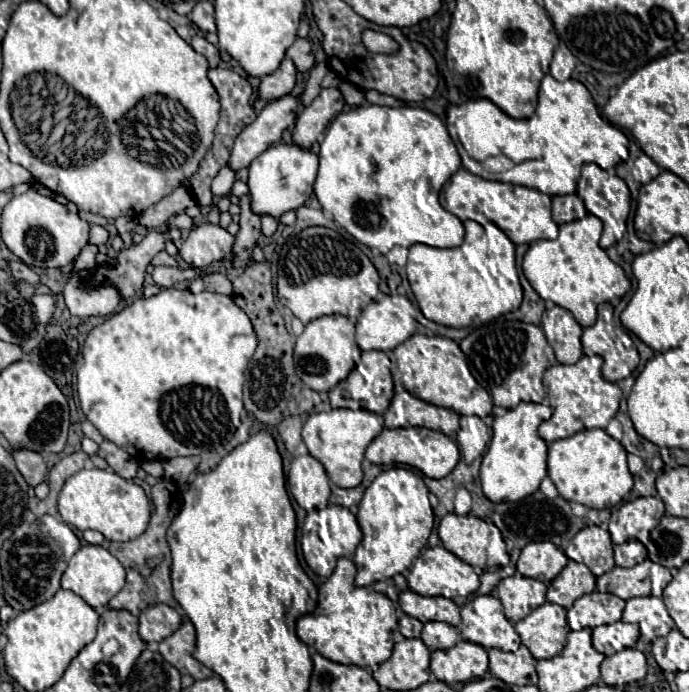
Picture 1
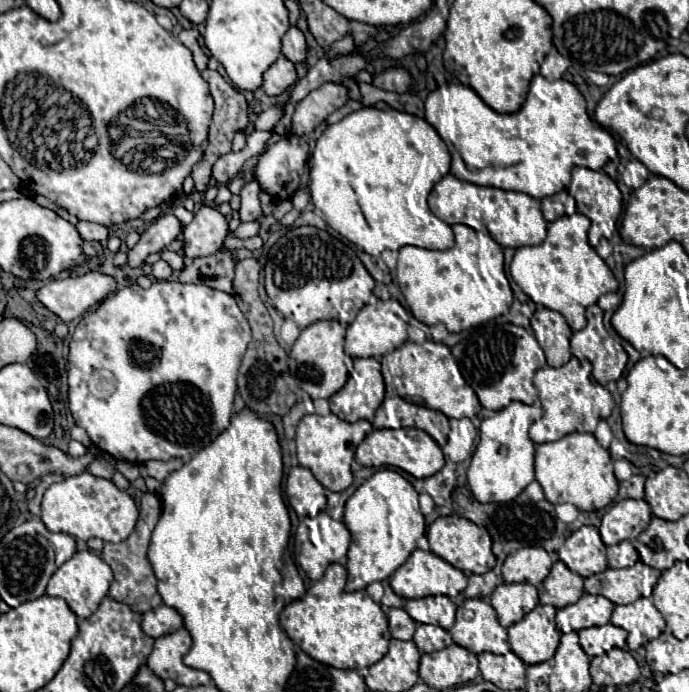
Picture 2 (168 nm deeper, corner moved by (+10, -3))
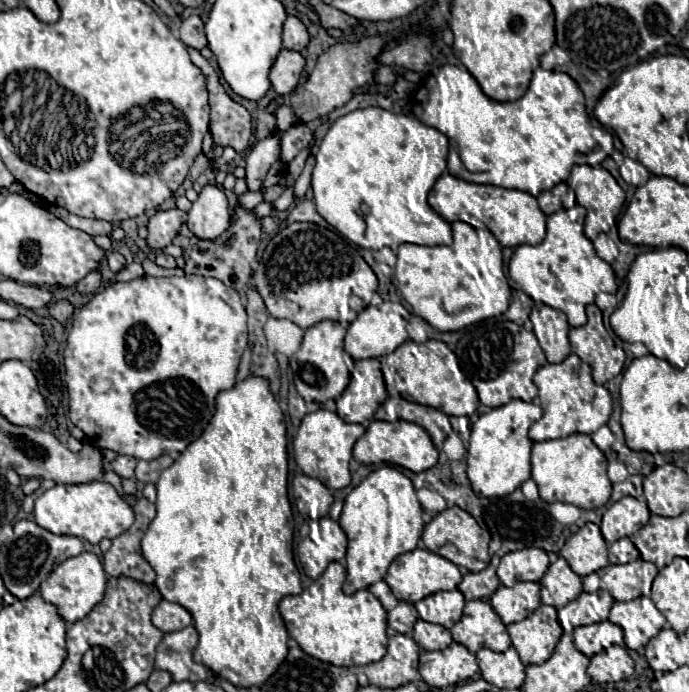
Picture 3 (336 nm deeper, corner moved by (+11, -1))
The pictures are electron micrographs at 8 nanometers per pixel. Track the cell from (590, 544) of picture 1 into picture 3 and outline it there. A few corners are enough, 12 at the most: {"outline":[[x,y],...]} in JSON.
{"outline":[[586,522],[560,555],[580,576],[608,566],[600,526]]}

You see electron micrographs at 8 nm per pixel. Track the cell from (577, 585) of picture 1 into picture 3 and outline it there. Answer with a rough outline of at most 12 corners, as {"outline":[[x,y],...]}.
{"outline":[[564,558],[540,580],[542,602],[566,606],[582,592],[580,576]]}

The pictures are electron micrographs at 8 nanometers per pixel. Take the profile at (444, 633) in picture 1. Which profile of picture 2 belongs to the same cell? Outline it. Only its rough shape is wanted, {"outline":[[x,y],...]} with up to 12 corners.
{"outline":[[417,624],[413,642],[419,652],[437,652],[453,644],[437,624]]}

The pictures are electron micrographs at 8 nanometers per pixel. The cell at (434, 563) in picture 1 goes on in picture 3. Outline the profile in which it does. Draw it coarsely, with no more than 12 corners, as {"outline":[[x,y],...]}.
{"outline":[[430,552],[398,556],[384,578],[398,600],[454,590],[456,564]]}

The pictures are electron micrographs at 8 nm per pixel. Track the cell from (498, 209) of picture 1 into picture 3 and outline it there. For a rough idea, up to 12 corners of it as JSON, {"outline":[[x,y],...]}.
{"outline":[[442,174],[428,204],[502,246],[540,244],[546,214],[522,190]]}

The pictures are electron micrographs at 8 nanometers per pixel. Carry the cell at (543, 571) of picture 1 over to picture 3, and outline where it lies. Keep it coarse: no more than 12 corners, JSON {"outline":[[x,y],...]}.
{"outline":[[524,548],[502,556],[498,580],[514,586],[538,582],[548,570],[548,554]]}

